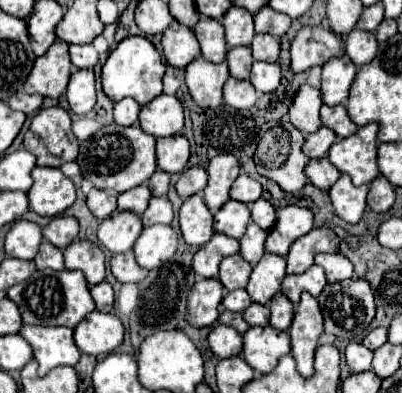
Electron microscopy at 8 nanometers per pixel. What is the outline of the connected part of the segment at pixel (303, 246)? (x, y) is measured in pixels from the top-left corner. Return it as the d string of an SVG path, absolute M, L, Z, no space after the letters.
M318 227L310 233L298 237L286 255L288 269L286 273L304 273L314 263L314 255L318 253L334 253L338 251L340 239L330 227Z

